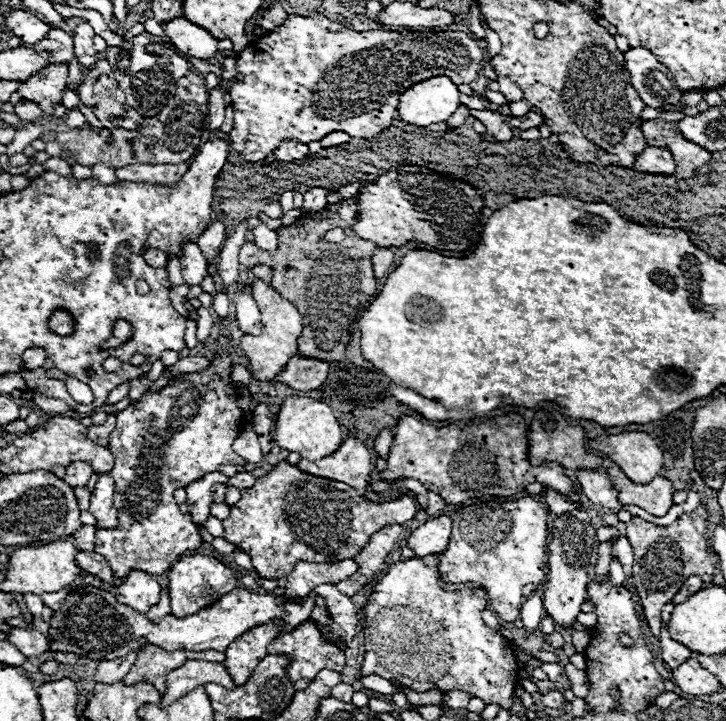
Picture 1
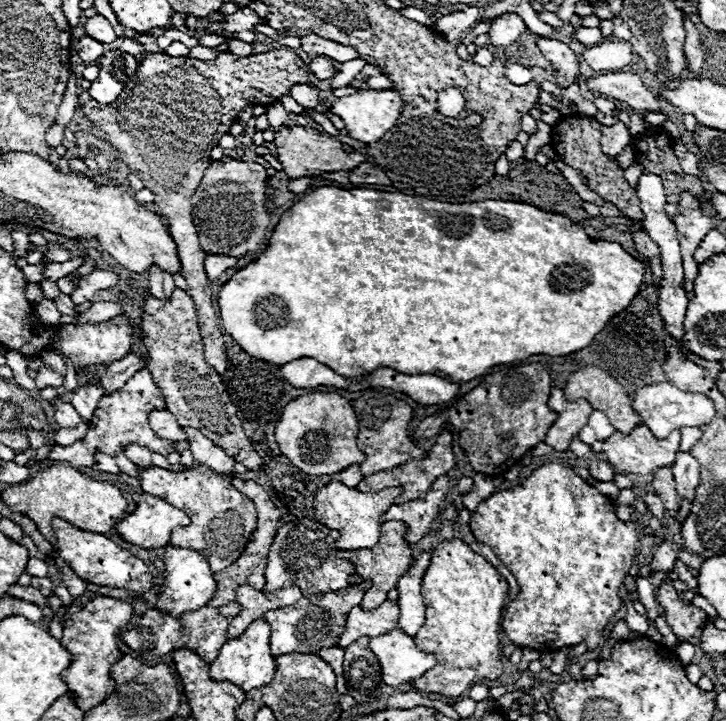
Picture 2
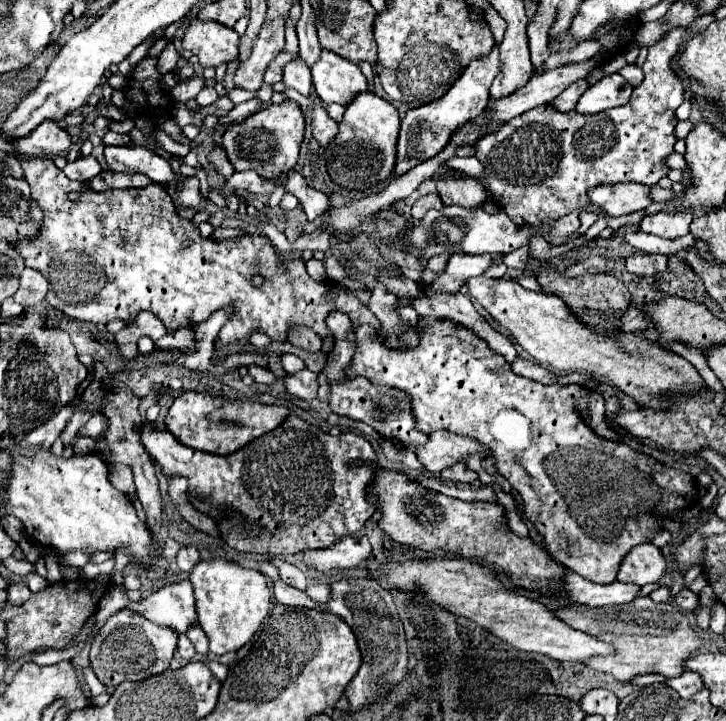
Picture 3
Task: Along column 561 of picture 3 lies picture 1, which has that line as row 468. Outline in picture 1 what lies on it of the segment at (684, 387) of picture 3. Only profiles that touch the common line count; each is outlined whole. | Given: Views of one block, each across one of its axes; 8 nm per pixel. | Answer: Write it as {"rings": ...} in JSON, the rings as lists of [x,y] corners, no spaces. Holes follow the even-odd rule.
{"rings":[[[356,438],[344,440],[334,454],[318,462],[300,460],[296,466],[306,474],[344,482],[352,486],[360,496],[364,496],[366,488],[370,486],[370,474],[374,470],[370,450]]]}

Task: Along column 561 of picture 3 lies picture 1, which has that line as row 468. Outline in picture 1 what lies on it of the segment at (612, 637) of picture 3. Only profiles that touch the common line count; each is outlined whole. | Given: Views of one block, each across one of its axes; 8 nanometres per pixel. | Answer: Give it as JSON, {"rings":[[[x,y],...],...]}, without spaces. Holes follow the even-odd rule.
{"rings":[[[614,464],[606,472],[608,472],[610,482],[616,488],[618,500],[622,504],[640,506],[640,508],[644,508],[652,516],[666,516],[668,510],[674,506],[674,502],[672,502],[674,488],[672,488],[672,482],[668,482],[666,478],[656,476],[652,482],[648,482],[644,486],[636,486]]]}

